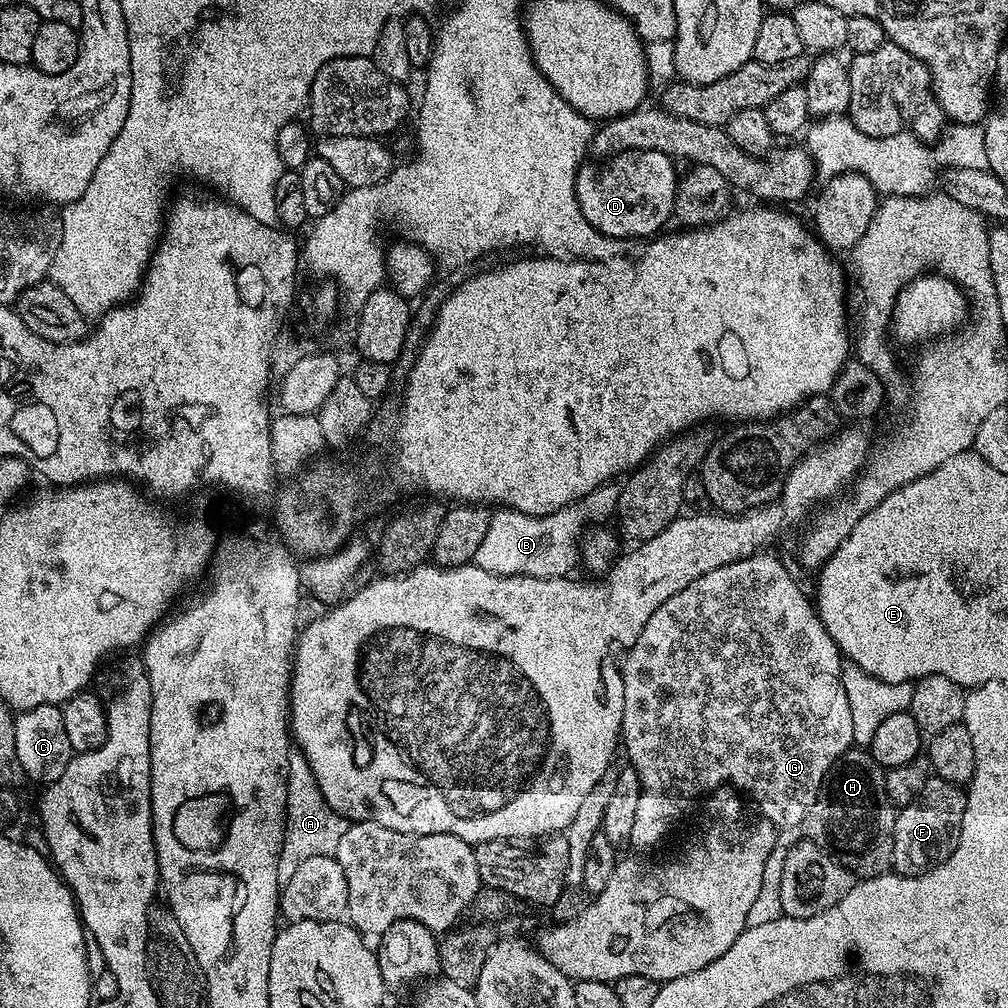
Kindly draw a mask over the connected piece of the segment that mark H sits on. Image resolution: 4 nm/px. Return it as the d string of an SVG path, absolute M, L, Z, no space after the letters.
M849 750L836 759L836 763L826 774L814 806L808 811L806 824L807 827L812 827L811 839L825 852L829 852L838 863L849 868L856 878L882 876L892 868L897 809L884 793L884 773L885 769L881 768L878 762L874 762L871 752Z

